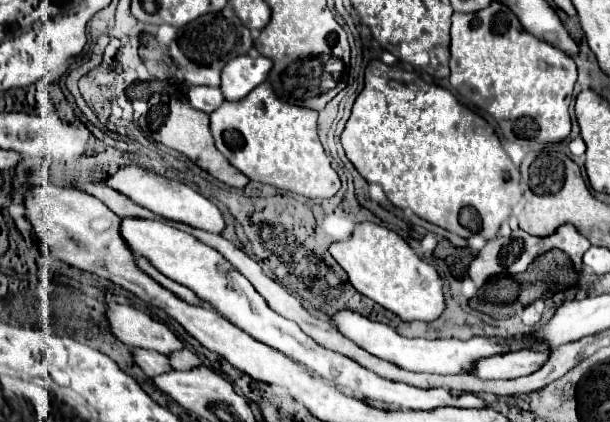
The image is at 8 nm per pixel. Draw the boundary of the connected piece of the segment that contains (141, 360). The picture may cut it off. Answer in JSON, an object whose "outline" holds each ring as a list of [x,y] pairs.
{"outline":[[[131,348],[131,356],[135,360],[135,364],[149,376],[159,376],[167,370],[171,370],[171,366],[167,364],[167,358],[159,352],[153,352],[153,350],[141,350],[141,348]]]}

